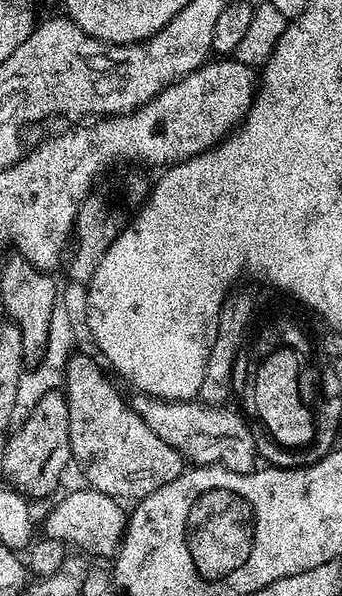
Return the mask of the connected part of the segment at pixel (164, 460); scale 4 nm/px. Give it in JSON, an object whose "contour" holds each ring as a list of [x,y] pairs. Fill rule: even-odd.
{"contour":[[[80,351],[68,359],[65,396],[69,403],[69,447],[74,464],[83,468],[86,484],[105,495],[116,499],[148,497],[182,475],[185,462],[165,439],[149,431],[131,408],[130,400],[119,394],[100,365]]]}

